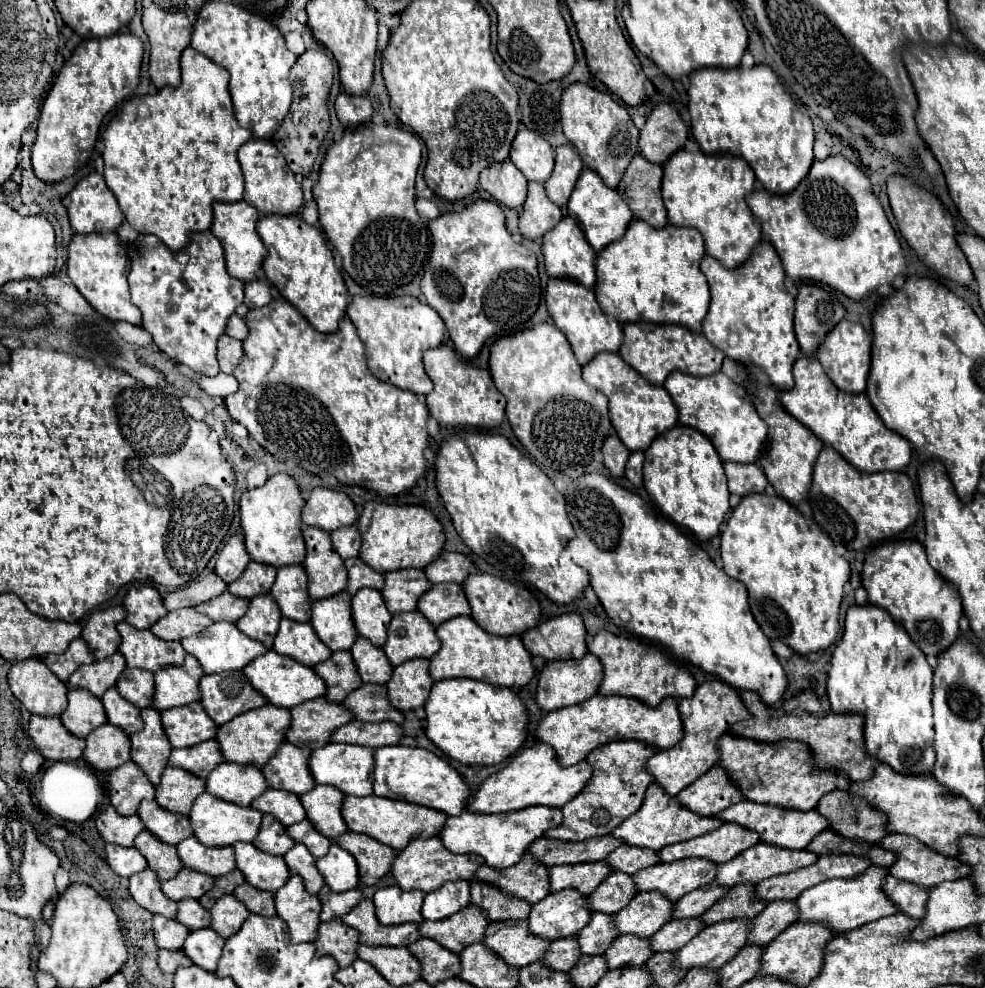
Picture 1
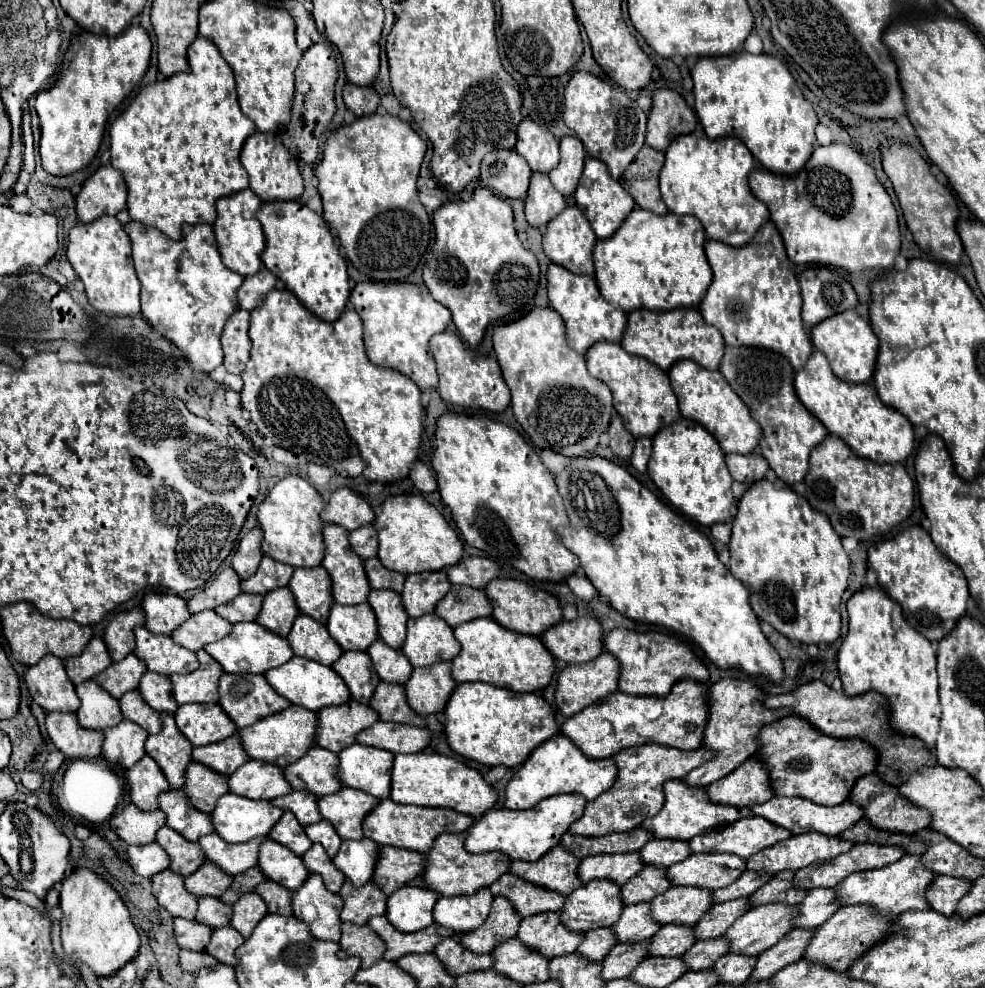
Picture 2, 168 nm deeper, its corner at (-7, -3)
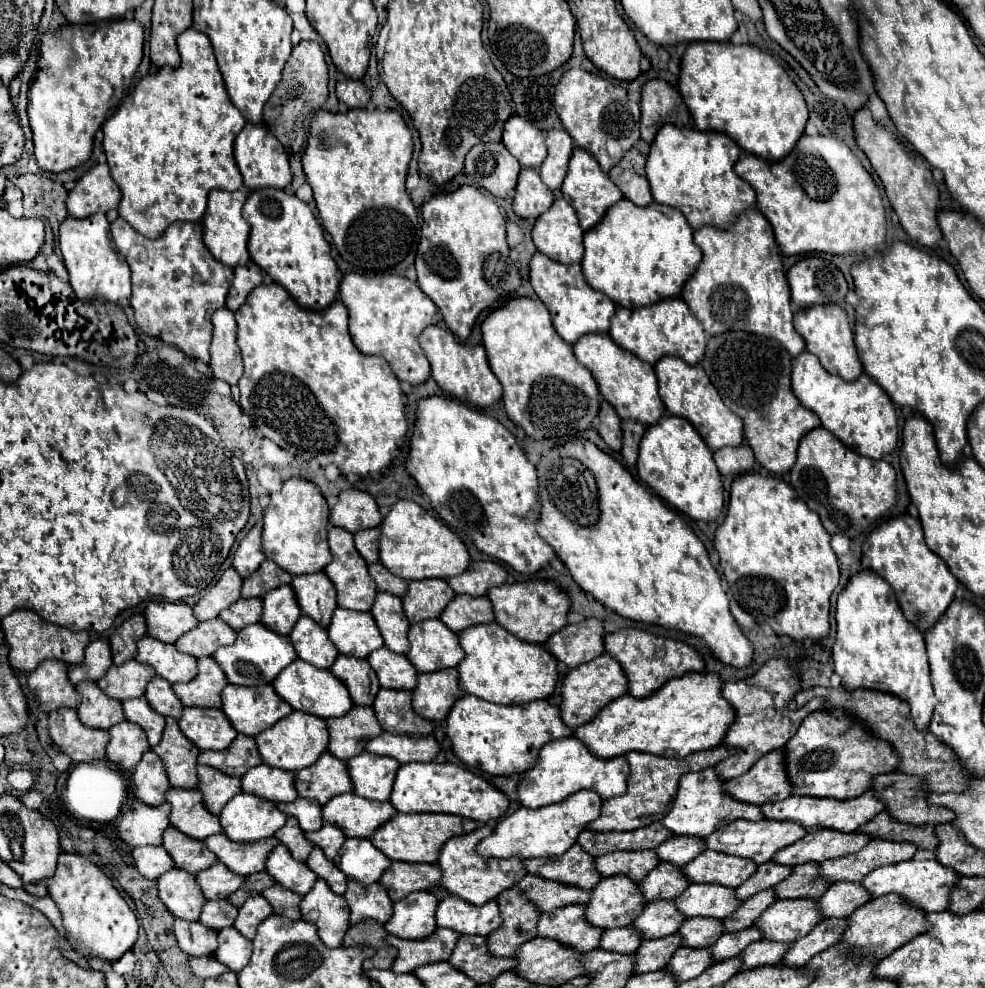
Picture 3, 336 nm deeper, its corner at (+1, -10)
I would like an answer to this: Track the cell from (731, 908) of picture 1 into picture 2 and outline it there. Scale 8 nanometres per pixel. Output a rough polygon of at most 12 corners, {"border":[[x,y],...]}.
{"border":[[779,872],[755,890],[749,908],[797,904],[807,892],[791,888],[793,872]]}

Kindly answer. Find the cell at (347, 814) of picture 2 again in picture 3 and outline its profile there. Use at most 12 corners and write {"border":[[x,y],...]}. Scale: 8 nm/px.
{"border":[[355,793],[323,805],[323,819],[345,837],[371,837],[395,815],[389,801]]}

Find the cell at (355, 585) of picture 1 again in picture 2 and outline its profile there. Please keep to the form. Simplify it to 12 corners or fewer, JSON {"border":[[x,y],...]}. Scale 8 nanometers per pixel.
{"border":[[379,558],[363,562],[371,588],[401,592],[403,574],[387,570]]}

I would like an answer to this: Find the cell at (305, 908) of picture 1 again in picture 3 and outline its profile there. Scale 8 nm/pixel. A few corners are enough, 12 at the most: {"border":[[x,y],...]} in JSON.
{"border":[[323,879],[303,897],[305,921],[327,947],[341,947],[349,923],[343,895]]}

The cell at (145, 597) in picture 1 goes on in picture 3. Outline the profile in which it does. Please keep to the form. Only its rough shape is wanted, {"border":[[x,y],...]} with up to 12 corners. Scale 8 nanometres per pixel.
{"border":[[183,601],[145,609],[149,635],[175,643],[199,625]]}

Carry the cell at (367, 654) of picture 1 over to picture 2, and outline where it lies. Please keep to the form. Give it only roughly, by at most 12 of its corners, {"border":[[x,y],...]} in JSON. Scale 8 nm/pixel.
{"border":[[375,640],[367,654],[383,682],[405,684],[413,666]]}

